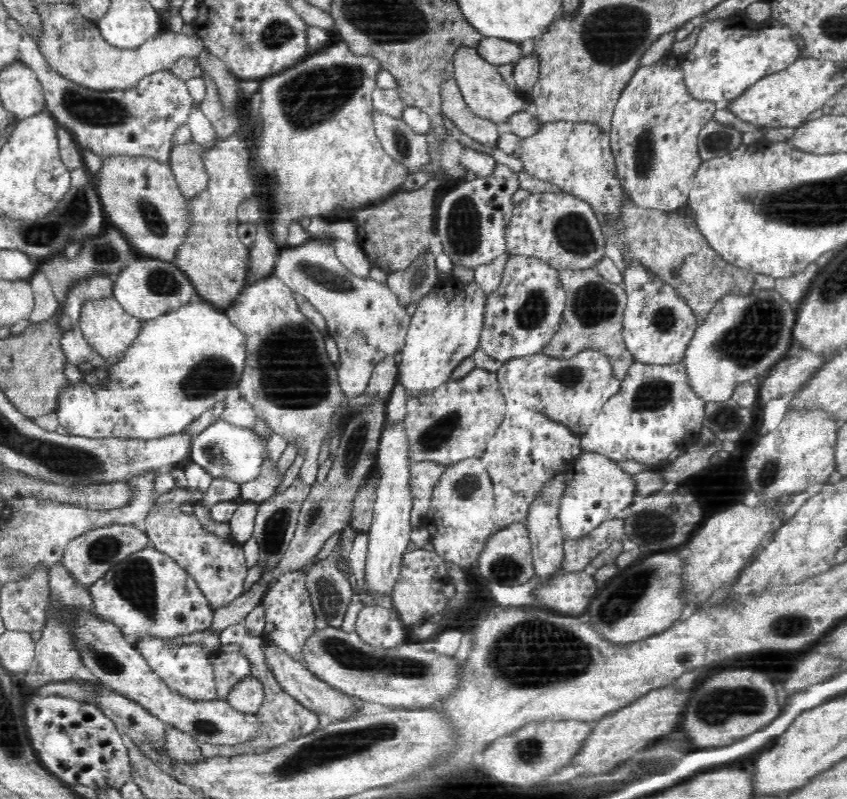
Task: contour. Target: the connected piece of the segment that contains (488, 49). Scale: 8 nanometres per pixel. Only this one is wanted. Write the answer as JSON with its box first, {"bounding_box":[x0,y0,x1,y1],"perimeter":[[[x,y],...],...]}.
{"bounding_box":[476,37,526,67],"perimeter":[[[483,37],[476,49],[486,62],[496,67],[508,63],[514,64],[526,51],[526,47],[519,43],[513,43],[512,41],[496,37]]]}

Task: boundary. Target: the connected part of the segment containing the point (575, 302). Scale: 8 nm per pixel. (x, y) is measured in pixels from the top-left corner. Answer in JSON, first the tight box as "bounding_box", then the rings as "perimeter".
{"bounding_box":[543,268,635,381],"perimeter":[[[594,268],[584,271],[559,271],[561,286],[565,290],[565,309],[560,328],[543,353],[551,358],[566,360],[584,349],[598,349],[607,353],[612,363],[612,373],[621,381],[635,363],[635,356],[626,348],[623,332],[623,316],[627,294],[622,285],[614,284]]]}

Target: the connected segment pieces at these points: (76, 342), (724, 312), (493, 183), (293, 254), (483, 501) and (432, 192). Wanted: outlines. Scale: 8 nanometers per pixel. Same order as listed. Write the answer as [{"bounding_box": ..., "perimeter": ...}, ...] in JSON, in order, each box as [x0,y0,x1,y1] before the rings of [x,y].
[{"bounding_box":[62,328,108,369],"perimeter":[[[80,328],[64,332],[62,347],[64,347],[64,354],[68,356],[68,362],[74,366],[84,362],[91,362],[97,368],[106,369],[108,367],[107,360],[94,352],[91,345],[83,338]]]},{"bounding_box":[681,288,798,402],"perimeter":[[[755,288],[747,295],[726,295],[716,303],[696,328],[691,344],[681,361],[686,365],[688,383],[704,402],[725,401],[732,398],[733,390],[741,381],[763,378],[775,364],[787,355],[792,346],[798,306],[789,303],[776,289]]]},{"bounding_box":[438,163,520,268],"perimeter":[[[497,163],[490,176],[478,176],[474,180],[465,181],[444,195],[438,206],[438,237],[442,252],[447,254],[454,265],[466,268],[491,263],[495,258],[507,252],[505,232],[513,214],[512,195],[520,188],[518,173],[514,173],[506,164]]]},{"bounding_box":[276,239,411,399],"perimeter":[[[310,239],[299,246],[283,248],[276,266],[276,275],[286,286],[291,287],[294,293],[305,296],[326,319],[328,336],[335,340],[339,350],[338,382],[342,392],[349,399],[365,393],[372,372],[380,360],[403,352],[404,340],[411,324],[411,317],[406,313],[406,308],[400,306],[397,296],[387,284],[352,274],[336,257],[336,250],[330,240]]]},{"bounding_box":[422,459,497,568],"perimeter":[[[467,459],[444,467],[431,500],[431,508],[422,518],[422,526],[429,532],[429,541],[436,554],[446,562],[462,568],[474,566],[484,551],[488,536],[497,531],[495,523],[496,480],[492,480],[487,462]]]},{"bounding_box":[352,175,442,274],"perimeter":[[[434,175],[422,188],[412,192],[398,192],[376,202],[371,206],[364,206],[356,211],[356,218],[352,220],[356,224],[357,243],[365,255],[371,260],[372,266],[380,268],[387,274],[404,271],[416,258],[424,258],[424,254],[430,250],[430,240],[434,236],[434,218],[436,218],[436,194],[442,188],[442,180]]]}]

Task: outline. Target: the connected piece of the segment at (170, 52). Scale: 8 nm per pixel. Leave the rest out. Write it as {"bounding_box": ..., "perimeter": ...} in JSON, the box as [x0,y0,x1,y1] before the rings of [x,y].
{"bounding_box":[34,1,205,91],"perimeter":[[[35,1],[34,9],[41,22],[36,41],[46,62],[61,76],[92,91],[128,91],[146,76],[170,71],[179,58],[198,57],[205,49],[204,40],[198,35],[189,36],[168,29],[138,48],[121,49],[104,40],[96,22],[87,20],[74,5]]]}

